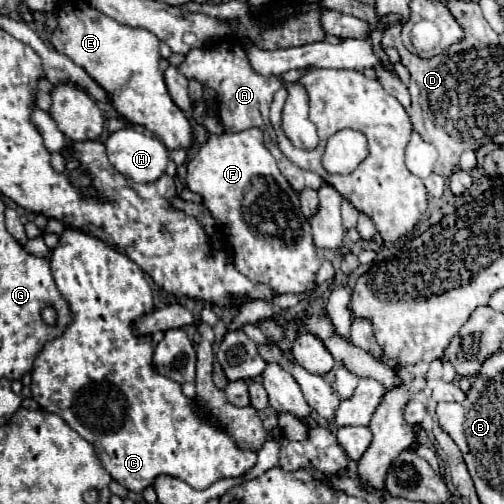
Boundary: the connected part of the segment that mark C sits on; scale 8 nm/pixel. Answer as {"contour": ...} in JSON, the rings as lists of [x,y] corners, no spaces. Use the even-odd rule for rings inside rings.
{"contour":[[[65,230],[59,236],[59,246],[51,252],[49,262],[55,284],[69,302],[73,322],[61,338],[47,342],[39,352],[31,372],[33,400],[39,402],[43,410],[61,416],[81,438],[89,440],[109,476],[137,494],[151,486],[161,474],[175,476],[195,490],[205,490],[221,478],[241,476],[253,468],[257,454],[237,448],[221,428],[201,422],[191,408],[191,400],[183,396],[181,384],[157,374],[153,368],[151,338],[133,334],[133,322],[153,312],[153,296],[143,270],[125,254],[79,230]]]}

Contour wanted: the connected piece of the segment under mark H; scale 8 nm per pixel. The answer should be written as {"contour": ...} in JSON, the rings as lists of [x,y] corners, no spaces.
{"contour":[[[131,128],[109,134],[105,146],[115,170],[133,182],[155,182],[169,162],[169,152],[161,140]]]}

